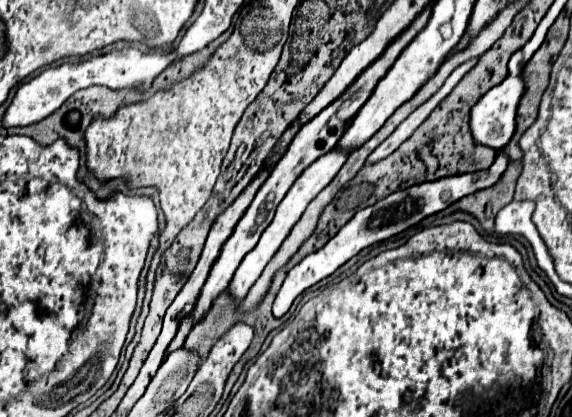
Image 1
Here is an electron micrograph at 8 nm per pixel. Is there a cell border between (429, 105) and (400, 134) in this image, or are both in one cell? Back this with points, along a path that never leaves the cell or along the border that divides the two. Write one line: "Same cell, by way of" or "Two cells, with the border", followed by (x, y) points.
Same cell, by way of (414, 120)

